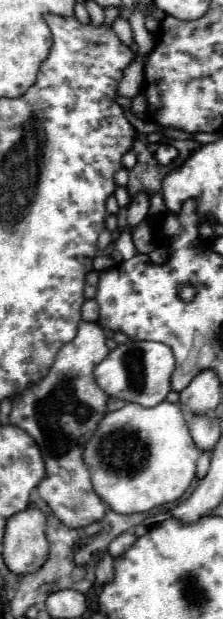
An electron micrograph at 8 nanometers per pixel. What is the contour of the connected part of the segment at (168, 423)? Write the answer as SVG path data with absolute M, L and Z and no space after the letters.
M163 400L153 408L129 402L121 410L109 412L85 442L83 458L101 500L119 514L135 514L179 500L195 478L199 454L181 408Z

